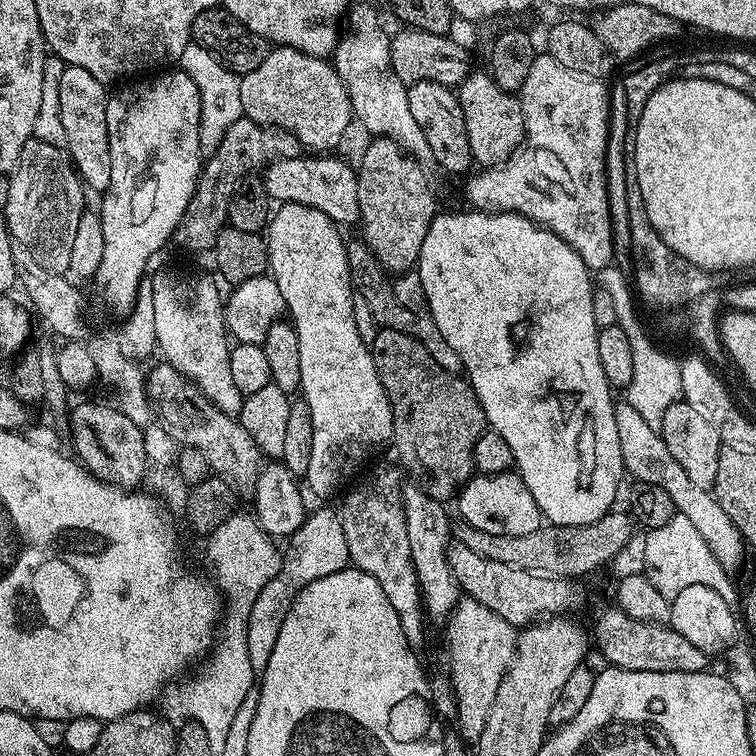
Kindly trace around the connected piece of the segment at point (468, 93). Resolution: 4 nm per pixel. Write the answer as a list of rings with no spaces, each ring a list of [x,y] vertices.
[[[473,71],[468,79],[459,85],[458,95],[462,114],[466,118],[466,136],[470,138],[470,152],[477,165],[502,164],[525,143],[524,111],[519,95],[502,90],[487,71]]]

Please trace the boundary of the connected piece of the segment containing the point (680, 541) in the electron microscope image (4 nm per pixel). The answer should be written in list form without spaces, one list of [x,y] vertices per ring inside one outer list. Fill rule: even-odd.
[[[676,515],[666,522],[666,526],[647,529],[644,540],[644,568],[642,574],[660,591],[662,598],[671,600],[686,586],[710,586],[710,590],[718,590],[721,598],[731,601],[732,584],[729,573],[710,554],[710,546],[698,534],[698,530],[690,522],[690,518]]]

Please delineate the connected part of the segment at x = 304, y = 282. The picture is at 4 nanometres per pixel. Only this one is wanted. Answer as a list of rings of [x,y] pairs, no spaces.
[[[280,204],[277,209],[271,213],[266,229],[268,267],[272,279],[278,282],[302,350],[300,392],[314,422],[314,450],[310,450],[310,466],[306,473],[307,491],[316,496],[332,496],[367,462],[375,448],[392,440],[392,407],[374,366],[371,347],[362,334],[358,334],[354,322],[354,285],[352,271],[348,268],[346,240],[340,237],[341,229],[329,216],[322,214],[322,210],[310,206]]]

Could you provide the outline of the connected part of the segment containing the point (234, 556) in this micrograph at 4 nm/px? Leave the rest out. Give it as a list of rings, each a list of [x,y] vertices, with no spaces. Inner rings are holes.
[[[242,512],[233,513],[208,538],[208,564],[212,567],[211,579],[222,597],[222,619],[206,659],[195,669],[196,677],[184,688],[184,712],[210,738],[210,750],[214,754],[224,747],[238,706],[258,680],[257,672],[250,666],[250,653],[246,651],[246,626],[250,606],[262,594],[262,586],[280,572],[282,552],[271,540],[271,535],[260,528],[253,515]]]

